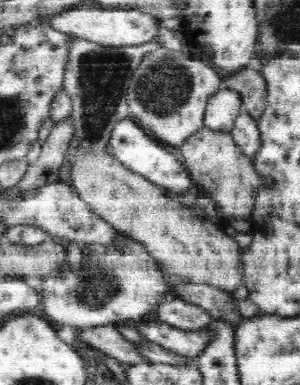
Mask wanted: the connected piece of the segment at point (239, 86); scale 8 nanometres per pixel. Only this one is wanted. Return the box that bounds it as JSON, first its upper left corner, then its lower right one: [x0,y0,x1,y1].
[222,68,267,121]

